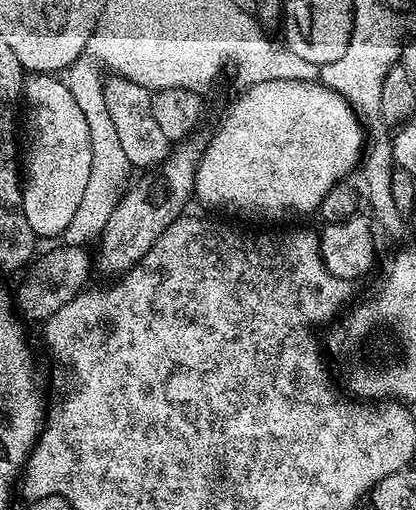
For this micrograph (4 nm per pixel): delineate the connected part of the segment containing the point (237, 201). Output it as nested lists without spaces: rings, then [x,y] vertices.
[[[267,81],[258,85],[252,85],[243,90],[244,93],[228,109],[228,114],[224,117],[224,122],[216,129],[216,134],[208,141],[208,146],[203,146],[198,171],[196,172],[195,200],[201,201],[204,205],[209,205],[212,209],[233,209],[236,213],[245,213],[248,217],[261,217],[264,221],[280,221],[284,213],[312,213],[319,210],[322,199],[326,199],[326,191],[330,187],[341,184],[348,172],[355,170],[359,166],[362,156],[362,141],[360,145],[360,124],[361,118],[355,109],[348,104],[347,99],[335,93],[333,89],[316,81]]]

